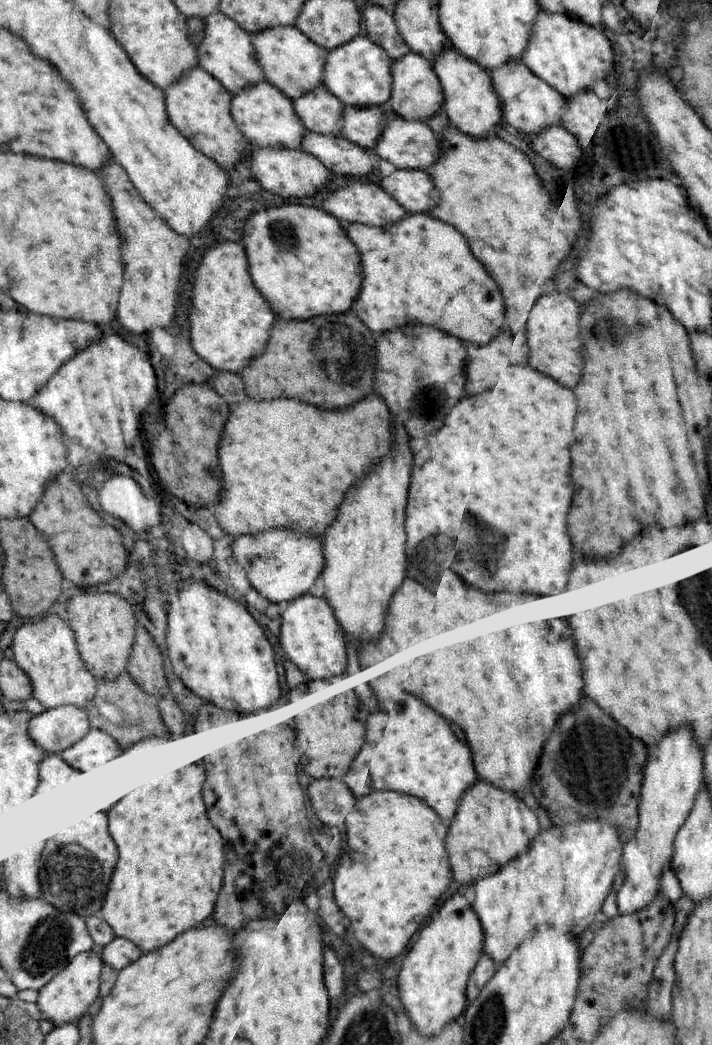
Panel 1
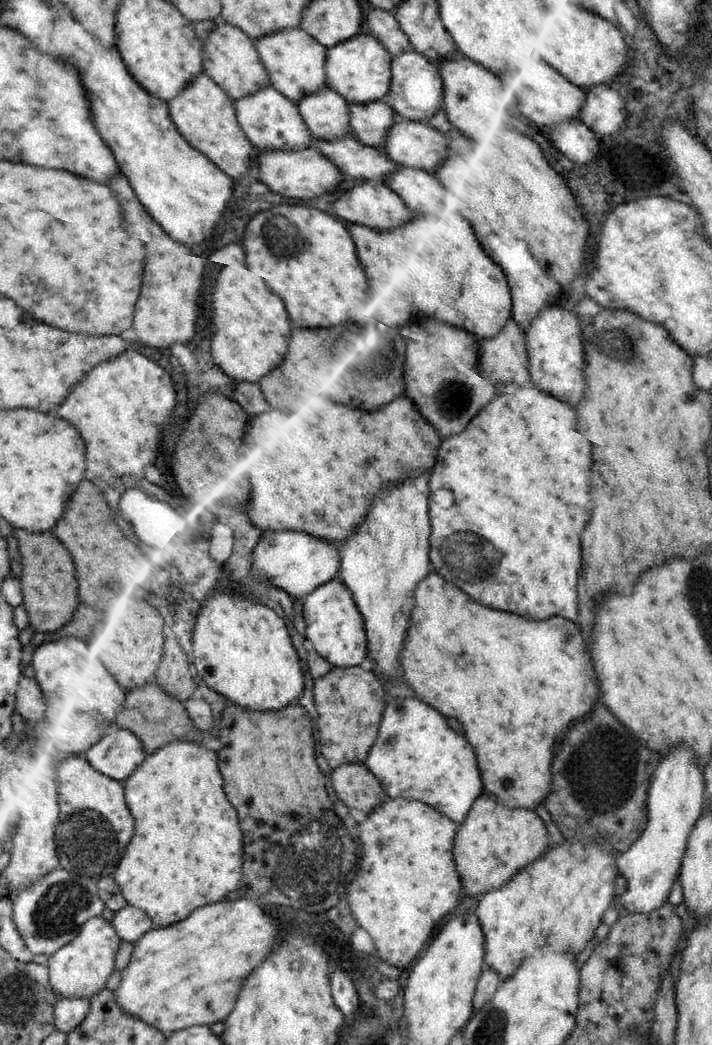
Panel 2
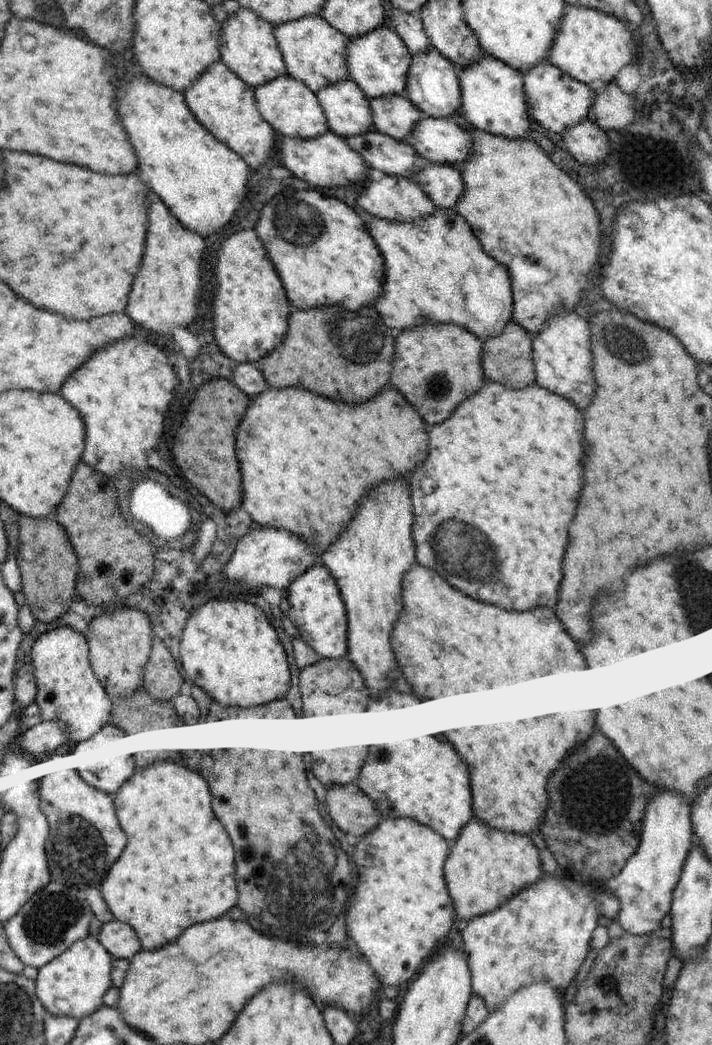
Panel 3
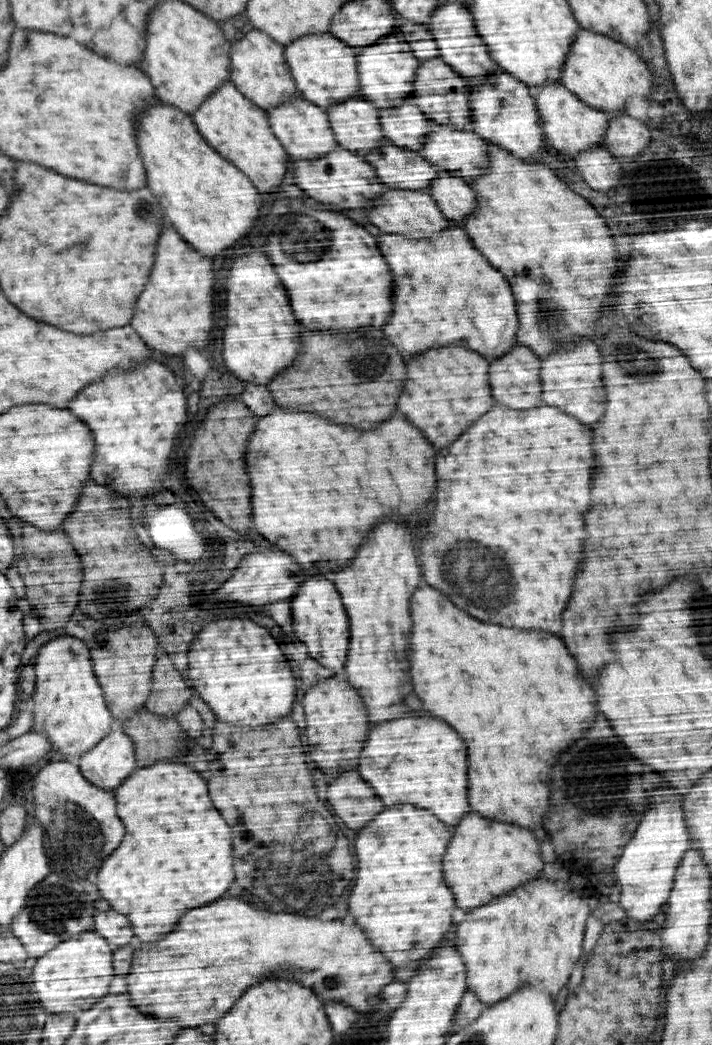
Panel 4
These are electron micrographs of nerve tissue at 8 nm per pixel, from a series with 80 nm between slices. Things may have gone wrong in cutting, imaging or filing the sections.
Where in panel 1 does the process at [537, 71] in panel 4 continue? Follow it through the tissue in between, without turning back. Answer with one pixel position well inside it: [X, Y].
[489, 11]

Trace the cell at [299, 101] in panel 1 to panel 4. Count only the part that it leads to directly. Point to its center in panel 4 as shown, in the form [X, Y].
[357, 124]

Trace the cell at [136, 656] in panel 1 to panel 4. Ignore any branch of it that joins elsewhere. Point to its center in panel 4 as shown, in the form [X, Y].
[170, 695]

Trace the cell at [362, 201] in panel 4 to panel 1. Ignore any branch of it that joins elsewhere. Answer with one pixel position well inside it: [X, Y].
[287, 173]

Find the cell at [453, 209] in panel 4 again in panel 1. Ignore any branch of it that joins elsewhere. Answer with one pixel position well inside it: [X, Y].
[412, 188]

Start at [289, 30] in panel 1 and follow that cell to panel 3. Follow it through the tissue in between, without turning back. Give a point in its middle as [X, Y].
[314, 52]

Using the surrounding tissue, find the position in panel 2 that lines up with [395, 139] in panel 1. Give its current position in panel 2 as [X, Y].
[388, 133]

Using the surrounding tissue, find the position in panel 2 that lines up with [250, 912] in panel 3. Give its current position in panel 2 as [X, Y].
[260, 890]

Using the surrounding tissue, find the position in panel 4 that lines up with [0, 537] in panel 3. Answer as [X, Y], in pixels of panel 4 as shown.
[1, 544]

